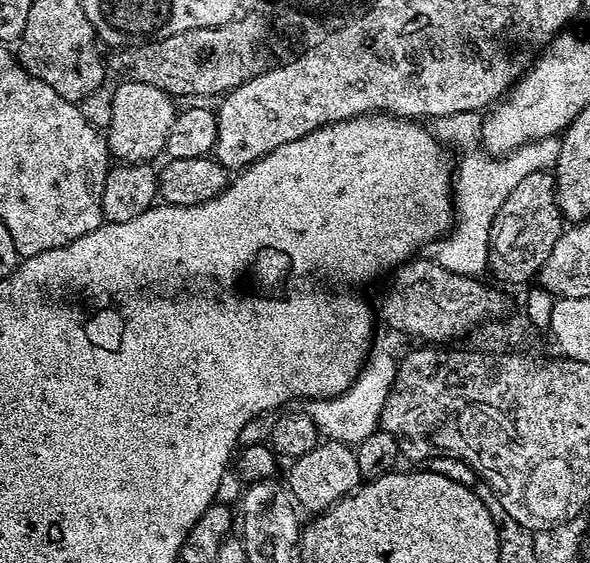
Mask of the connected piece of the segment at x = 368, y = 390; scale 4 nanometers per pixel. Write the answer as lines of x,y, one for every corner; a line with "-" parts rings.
375,355
365,362
363,371
347,391
332,399
314,399
307,404
308,416
325,440
333,439
339,443
355,445
366,441
366,437
370,437
370,433
380,427
382,405
386,405
386,397
392,392
398,363
388,355

